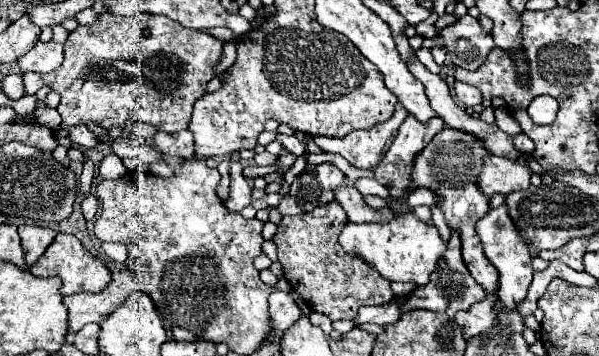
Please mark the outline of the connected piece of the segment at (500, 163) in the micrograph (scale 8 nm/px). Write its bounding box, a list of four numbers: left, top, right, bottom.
[479,153,529,195]

